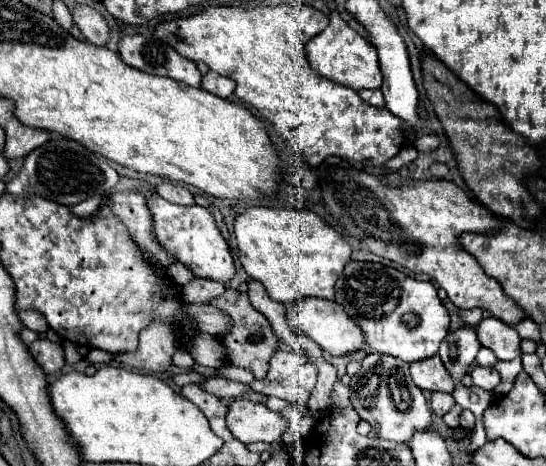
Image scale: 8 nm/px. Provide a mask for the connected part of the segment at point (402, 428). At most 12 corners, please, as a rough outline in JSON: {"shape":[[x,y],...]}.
{"shape":[[366,355],[350,403],[380,439],[432,425],[408,363]]}

